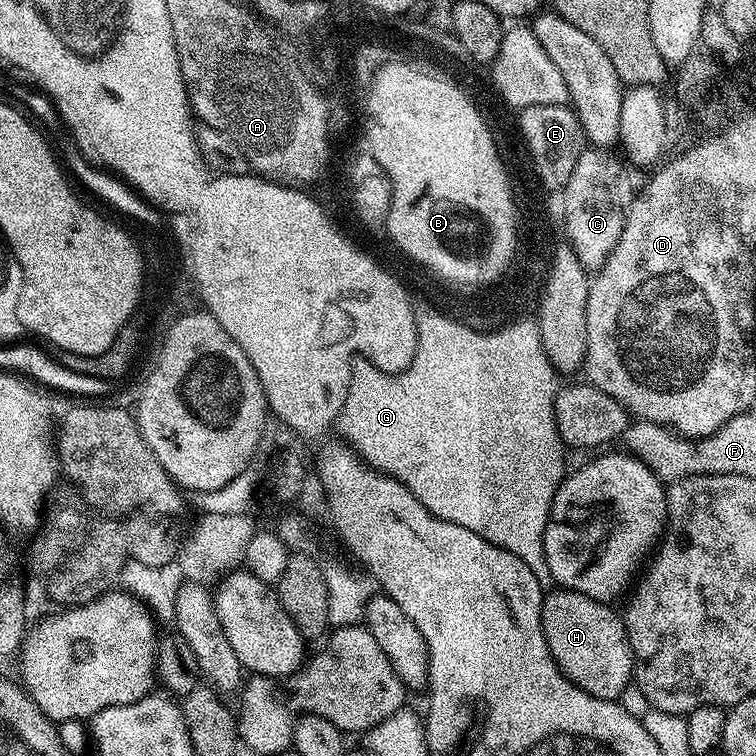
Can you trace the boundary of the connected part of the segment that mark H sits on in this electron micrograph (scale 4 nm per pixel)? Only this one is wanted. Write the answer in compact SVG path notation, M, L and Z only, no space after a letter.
M557 587L544 597L542 622L544 637L550 646L550 654L556 665L564 671L566 678L573 680L582 690L586 690L586 694L594 694L594 698L619 701L620 695L627 690L628 684L630 688L633 683L634 661L621 613L615 612L614 609L612 604L603 604L594 598L586 598L586 594Z

